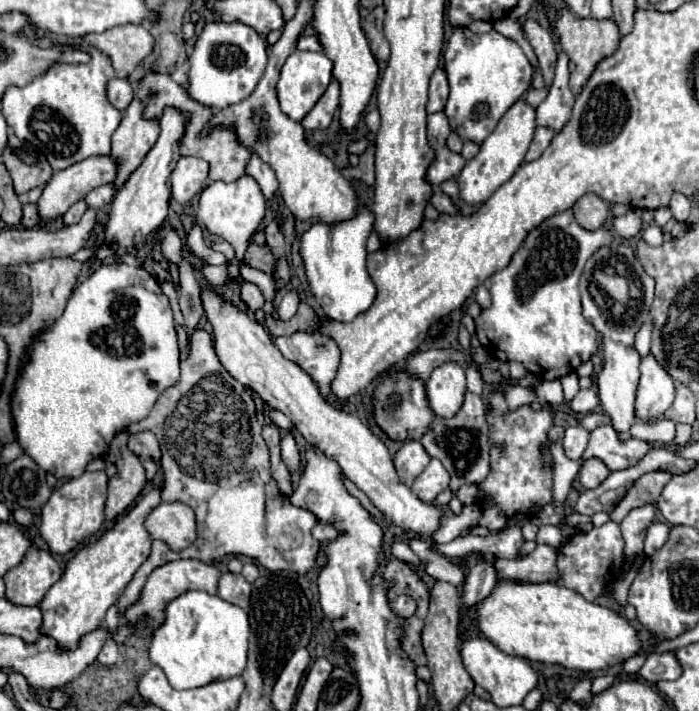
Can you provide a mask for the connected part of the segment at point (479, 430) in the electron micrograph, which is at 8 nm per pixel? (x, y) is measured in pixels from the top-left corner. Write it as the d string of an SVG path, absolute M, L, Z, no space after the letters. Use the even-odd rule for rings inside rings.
M467 392L459 414L455 418L447 420L447 422L435 418L433 424L431 424L431 430L421 438L421 444L425 446L427 454L433 456L433 458L439 458L443 462L443 466L447 468L447 472L451 474L449 488L453 492L453 498L449 502L449 508L455 514L461 512L461 508L463 508L463 504L457 498L457 490L463 484L479 484L479 482L483 482L487 478L489 470L491 470L489 452L491 452L493 444L491 444L491 430L489 430L487 418L485 418L485 408L487 408L487 402L485 402L483 396Z

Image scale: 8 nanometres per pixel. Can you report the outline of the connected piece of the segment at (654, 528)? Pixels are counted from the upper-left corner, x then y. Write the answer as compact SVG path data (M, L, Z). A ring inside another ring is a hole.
M653 522L645 536L645 554L651 556L655 550L659 550L667 542L669 532L671 532L671 526L667 522Z

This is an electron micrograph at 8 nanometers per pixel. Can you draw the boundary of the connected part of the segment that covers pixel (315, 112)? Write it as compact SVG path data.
M331 80L329 88L319 98L315 108L307 114L307 118L303 118L301 126L305 130L325 130L331 124L337 108L339 108L339 82Z

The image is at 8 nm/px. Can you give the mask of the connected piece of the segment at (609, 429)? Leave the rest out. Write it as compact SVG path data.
M599 426L591 432L589 446L581 460L599 458L609 470L625 470L635 466L650 449L643 440L621 440L613 426Z

